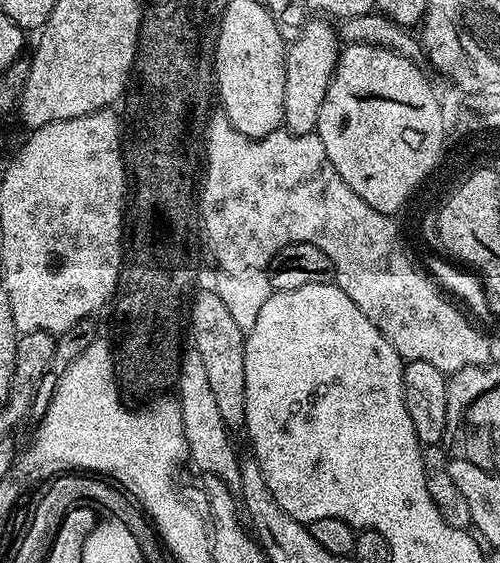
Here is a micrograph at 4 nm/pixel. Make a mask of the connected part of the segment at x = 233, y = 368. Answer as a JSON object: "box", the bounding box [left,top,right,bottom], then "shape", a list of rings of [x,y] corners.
{"box":[193,295,246,428],"shape":[[[210,295],[200,298],[194,311],[193,349],[200,352],[204,360],[204,369],[208,376],[208,385],[216,395],[216,404],[220,407],[220,416],[227,427],[238,428],[246,425],[246,409],[244,408],[244,348],[246,334],[242,332],[227,307],[222,306],[220,298]]]}

